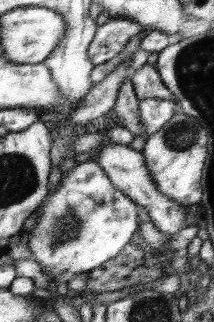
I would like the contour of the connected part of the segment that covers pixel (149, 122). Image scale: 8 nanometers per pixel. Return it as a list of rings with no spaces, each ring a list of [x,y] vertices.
[[[158,98],[139,100],[140,121],[146,137],[150,137],[150,135],[154,135],[154,132],[162,129],[178,110],[178,105],[170,100]]]

